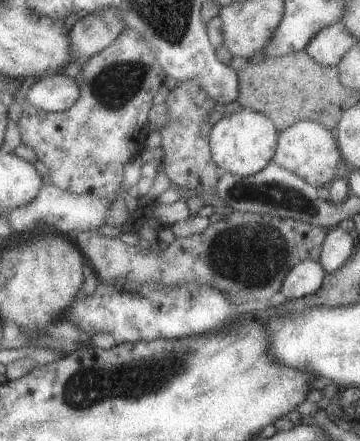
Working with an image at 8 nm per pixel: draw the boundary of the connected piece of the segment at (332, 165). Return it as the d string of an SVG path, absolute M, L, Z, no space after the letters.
M314 120L299 121L280 132L278 146L277 156L273 163L298 174L316 188L331 184L336 179L338 164L344 161L335 131Z

